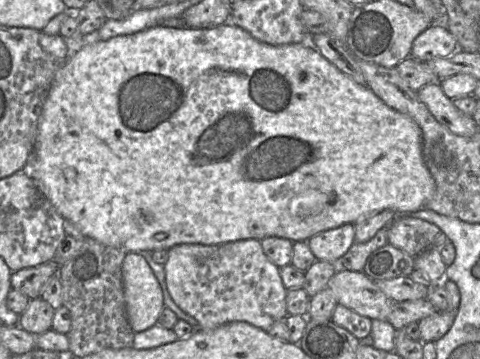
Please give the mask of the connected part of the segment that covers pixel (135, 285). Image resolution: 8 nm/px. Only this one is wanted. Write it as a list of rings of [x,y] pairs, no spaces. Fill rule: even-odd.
[[[128,252],[122,264],[125,311],[132,330],[142,332],[154,326],[165,307],[162,288],[144,257]]]

